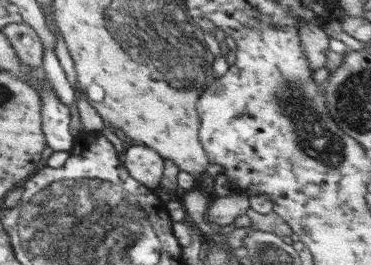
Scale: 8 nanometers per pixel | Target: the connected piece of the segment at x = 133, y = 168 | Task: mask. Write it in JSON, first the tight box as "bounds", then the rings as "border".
{"bounds":[124,144,164,189],"border":[[[135,144],[124,150],[127,171],[146,188],[155,189],[164,174],[164,160],[160,153],[146,145]]]}

